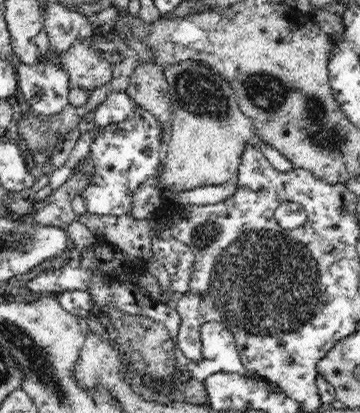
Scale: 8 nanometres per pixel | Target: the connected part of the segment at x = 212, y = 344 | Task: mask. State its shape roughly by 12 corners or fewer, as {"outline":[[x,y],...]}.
{"outline":[[221,322],[201,325],[199,362],[178,348],[177,368],[196,382],[231,371],[277,384],[243,366],[231,330]]}

